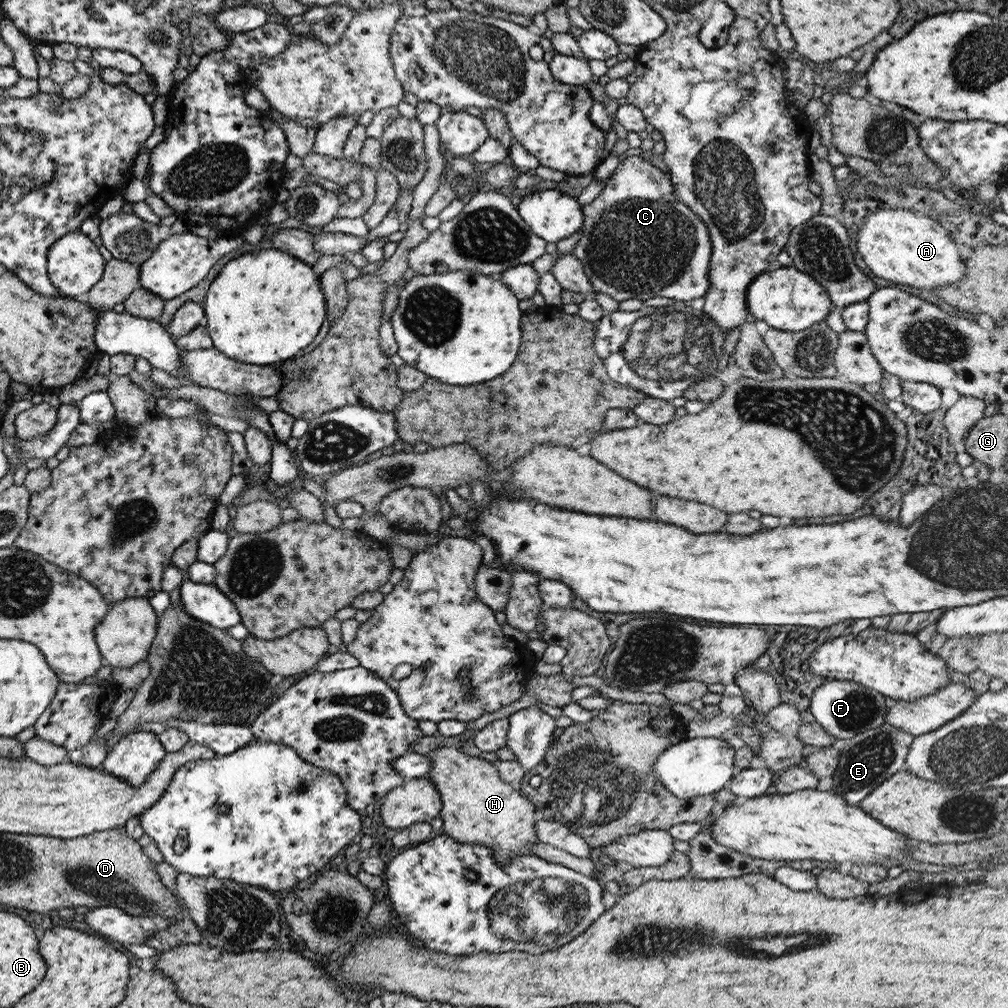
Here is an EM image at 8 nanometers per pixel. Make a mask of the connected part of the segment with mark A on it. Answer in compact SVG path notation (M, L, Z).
M901 208L895 210L877 209L863 219L861 229L858 229L856 235L856 248L865 266L875 276L889 280L889 282L907 284L907 286L919 288L919 290L934 292L935 288L949 286L965 277L965 264L961 262L957 245L947 230L928 216L919 215L910 210L901 210Z

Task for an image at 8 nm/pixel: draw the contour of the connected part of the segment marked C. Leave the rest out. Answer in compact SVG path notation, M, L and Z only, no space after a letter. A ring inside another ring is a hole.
M636 152L623 156L613 174L604 182L599 196L581 207L583 224L581 237L570 252L579 260L583 273L587 275L592 288L615 300L647 300L655 296L675 301L701 298L709 281L709 259L711 243L706 226L686 205L675 200L668 174L659 166L642 160Z

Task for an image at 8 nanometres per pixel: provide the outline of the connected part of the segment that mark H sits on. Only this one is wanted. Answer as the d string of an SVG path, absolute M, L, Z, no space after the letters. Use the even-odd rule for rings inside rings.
M439 746L437 750L427 752L426 756L430 758L430 767L426 770L425 777L430 780L440 798L438 817L442 820L443 834L460 843L493 847L494 853L508 856L511 860L521 855L536 856L530 851L532 846L538 843L534 833L534 824L537 821L533 819L536 808L520 791L511 789L507 783L499 779L493 763L447 746Z

